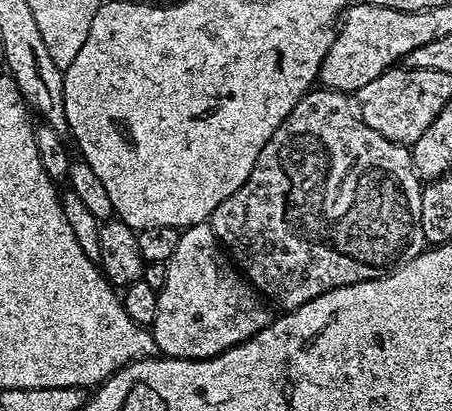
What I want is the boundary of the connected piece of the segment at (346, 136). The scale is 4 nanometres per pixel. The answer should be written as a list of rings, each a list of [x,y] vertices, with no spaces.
[[[326,89],[315,90],[308,90],[301,97],[301,101],[297,101],[297,105],[291,110],[291,115],[285,117],[285,121],[281,121],[281,125],[275,130],[273,137],[269,137],[265,149],[261,149],[261,153],[257,157],[257,165],[253,165],[253,173],[249,173],[245,185],[241,185],[241,189],[237,189],[237,193],[233,193],[225,201],[221,201],[221,205],[217,205],[217,209],[209,220],[220,244],[225,248],[226,254],[230,256],[247,282],[260,295],[270,300],[276,308],[278,308],[277,306],[283,307],[279,309],[284,312],[295,311],[301,305],[321,297],[321,293],[329,293],[338,287],[370,279],[381,279],[425,250],[425,240],[421,229],[421,180],[415,173],[415,166],[411,163],[410,150],[404,144],[389,141],[385,137],[381,137],[381,133],[369,129],[369,125],[365,125],[359,118],[352,100],[344,92]]]

